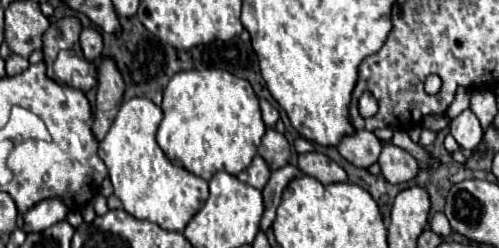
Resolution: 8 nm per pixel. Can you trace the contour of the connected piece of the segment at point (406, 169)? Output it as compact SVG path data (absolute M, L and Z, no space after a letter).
M383 144L381 156L379 156L379 166L381 172L385 176L387 182L391 184L399 184L399 182L407 182L411 178L417 176L417 160L403 148L395 146L395 144Z

